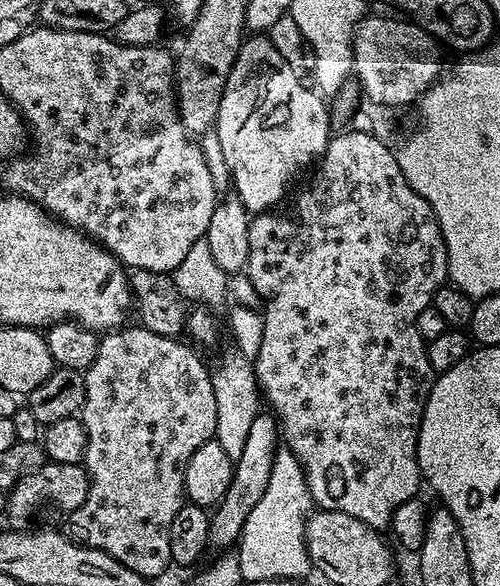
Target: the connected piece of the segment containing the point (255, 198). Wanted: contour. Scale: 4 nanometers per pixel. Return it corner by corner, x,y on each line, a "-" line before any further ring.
263,33
244,38
237,53
237,61
233,61
229,81
225,81
221,109
217,113
213,128
217,138
221,140
225,165
229,165
233,194
250,213
262,213
278,208
282,204
279,202
282,201
283,194
290,189
291,182
322,156
333,134
328,104
310,86
307,88
299,80
300,72
295,72
287,64
286,57
267,38

